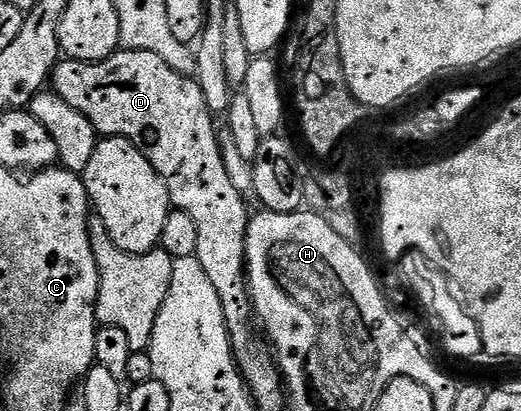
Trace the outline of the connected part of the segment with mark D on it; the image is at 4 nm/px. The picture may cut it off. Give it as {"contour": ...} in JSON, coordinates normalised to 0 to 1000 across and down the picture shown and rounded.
{"contour":[[[226,122],[205,144],[186,146],[179,156],[119,144],[102,168],[98,214],[132,258],[144,258],[144,268],[157,273],[196,333],[234,331],[278,377],[282,394],[290,394],[321,453],[326,499],[338,513],[367,521],[382,560],[378,635],[390,657],[397,657],[397,676],[405,676],[405,691],[420,715],[432,788],[440,798],[440,827],[447,835],[447,871],[470,917],[480,956],[493,959],[499,944],[524,944],[532,925],[536,934],[536,898],[520,864],[518,839],[486,810],[486,788],[478,781],[478,769],[482,774],[488,766],[488,749],[470,659],[470,572],[478,557],[482,516],[470,509],[470,487],[455,460],[457,440],[447,438],[432,399],[424,350],[417,343],[417,311],[409,304],[411,275],[403,273],[376,192],[369,182],[340,175],[296,127]]]}

